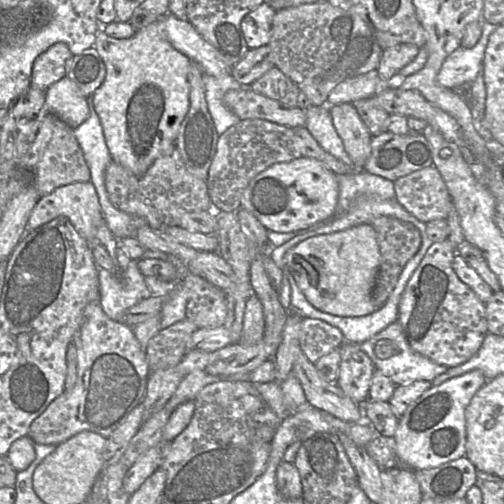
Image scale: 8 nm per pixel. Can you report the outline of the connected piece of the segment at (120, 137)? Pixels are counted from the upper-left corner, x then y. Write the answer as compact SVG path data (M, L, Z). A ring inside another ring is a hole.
M161 19L136 31L136 33L130 38L111 37L104 32L103 25L99 25L94 46L105 64L106 75L101 86L93 94L93 102L97 115L101 121L106 144L113 159L112 161L117 162L127 170L131 171L133 174L141 176L148 170L148 168L157 158L164 155L170 155L176 149L176 138L178 131L190 107L189 70L192 61L186 55L175 49L164 36L162 32Z

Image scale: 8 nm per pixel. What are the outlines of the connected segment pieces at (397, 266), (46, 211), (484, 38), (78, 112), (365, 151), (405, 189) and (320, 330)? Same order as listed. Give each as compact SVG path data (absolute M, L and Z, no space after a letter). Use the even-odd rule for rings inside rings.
M390 216L375 218L371 226L376 232L380 250L380 268L372 291L372 300L374 304L380 308L387 302L404 266L419 250L421 235L419 230L412 223Z
M91 181L63 185L51 193L41 196L30 214L27 231L34 230L59 216L68 218L77 232L89 243L90 247L96 243L95 228L105 219L95 186Z
M483 22L481 37L472 48L458 47L443 62L437 82L448 89L456 89L462 85L472 85L483 64L483 57L491 33L496 25Z
M68 76L47 88L46 107L73 129L89 117L87 97Z
M349 103L329 106L333 126L343 142L355 169L363 166L371 154L371 134L356 109Z
M433 165L397 179L394 189L400 205L425 224L446 219L452 207L445 182Z
M303 318L300 347L312 363L316 363L332 350L340 348L343 342L343 334L337 327L319 319Z

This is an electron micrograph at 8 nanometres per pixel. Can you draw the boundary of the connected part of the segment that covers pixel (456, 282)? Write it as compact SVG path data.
M448 238L430 246L406 284L397 320L415 352L447 368L468 361L488 334L485 304L454 272L455 254Z

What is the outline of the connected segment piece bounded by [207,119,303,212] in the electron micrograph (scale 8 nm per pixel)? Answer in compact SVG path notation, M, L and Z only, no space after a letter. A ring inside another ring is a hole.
M263 119L240 120L219 135L217 149L208 172L208 191L216 212L237 212L250 181L275 163L302 157L293 128Z

